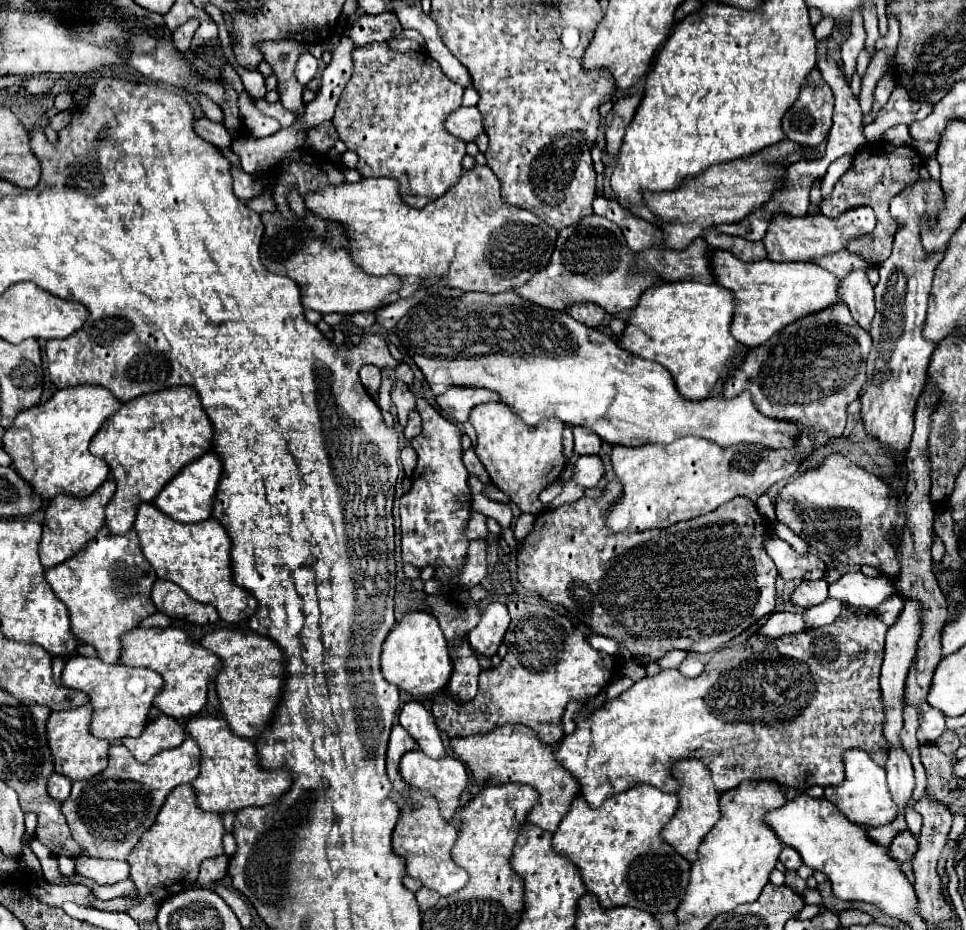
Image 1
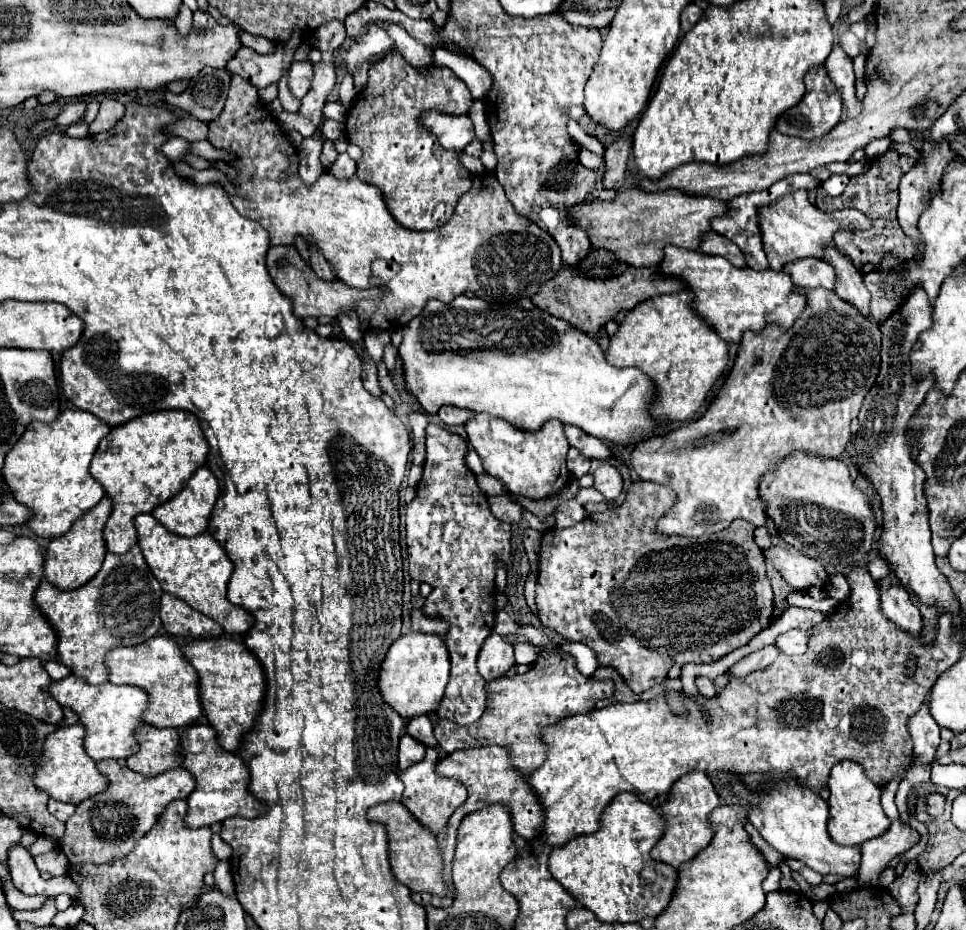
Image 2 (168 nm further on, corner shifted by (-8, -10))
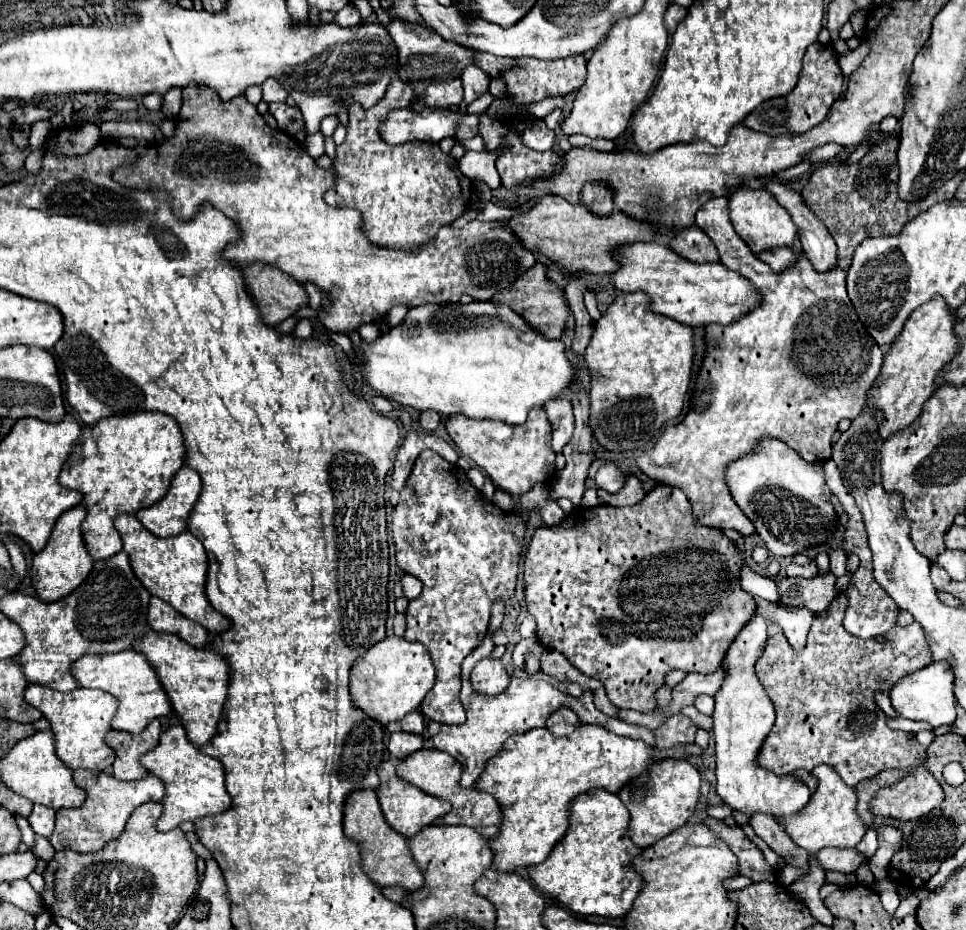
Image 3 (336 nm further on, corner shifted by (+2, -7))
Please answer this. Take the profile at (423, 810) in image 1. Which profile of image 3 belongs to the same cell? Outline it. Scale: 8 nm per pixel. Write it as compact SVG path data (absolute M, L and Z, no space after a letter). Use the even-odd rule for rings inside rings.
M353 790L343 808L343 832L351 840L359 844L361 850L361 868L363 872L377 884L377 886L401 886L403 890L419 890L423 886L423 876L417 868L417 864L411 860L407 838L401 834L395 834L395 830L389 828L385 818L381 816L379 800L375 790Z

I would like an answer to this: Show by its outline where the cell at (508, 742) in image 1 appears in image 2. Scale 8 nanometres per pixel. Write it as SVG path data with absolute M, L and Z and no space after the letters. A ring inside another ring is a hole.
M485 745L485 747L473 747L473 749L457 749L439 761L437 771L441 771L441 775L449 775L449 777L465 783L469 797L463 807L467 807L469 811L477 811L479 803L485 803L485 805L505 803L511 809L517 835L521 835L525 839L533 839L535 835L539 835L539 831L543 827L541 819L545 817L545 811L541 809L543 805L541 805L539 797L533 795L533 787L529 785L527 775L517 771L517 767L513 765L509 747Z

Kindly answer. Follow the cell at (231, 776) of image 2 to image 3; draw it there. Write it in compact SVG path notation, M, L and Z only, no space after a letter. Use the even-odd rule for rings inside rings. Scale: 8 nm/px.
M179 724L161 732L157 748L143 754L139 758L139 764L151 776L157 776L165 784L165 796L161 800L163 816L155 824L159 832L169 832L185 820L197 820L231 808L231 796L225 790L225 770L221 762L211 756L205 756L195 744L191 744L185 736L183 726Z

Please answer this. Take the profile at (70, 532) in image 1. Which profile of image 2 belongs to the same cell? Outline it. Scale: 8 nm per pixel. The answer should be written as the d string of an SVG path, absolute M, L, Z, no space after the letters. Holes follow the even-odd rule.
M105 495L91 511L87 511L87 515L81 521L73 523L73 527L65 535L51 539L45 553L45 579L49 583L61 589L77 589L85 585L89 579L93 579L93 575L97 575L97 571L101 569L103 557L107 553L103 527L111 515L111 509L113 509L111 497Z

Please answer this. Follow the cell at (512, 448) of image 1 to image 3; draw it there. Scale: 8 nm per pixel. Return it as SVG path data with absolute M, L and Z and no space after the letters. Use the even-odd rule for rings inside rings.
M535 406L523 426L503 424L499 420L471 420L467 416L449 416L445 428L463 456L471 458L495 486L521 496L537 482L549 484L555 478L555 452L551 450L551 424L541 406Z

